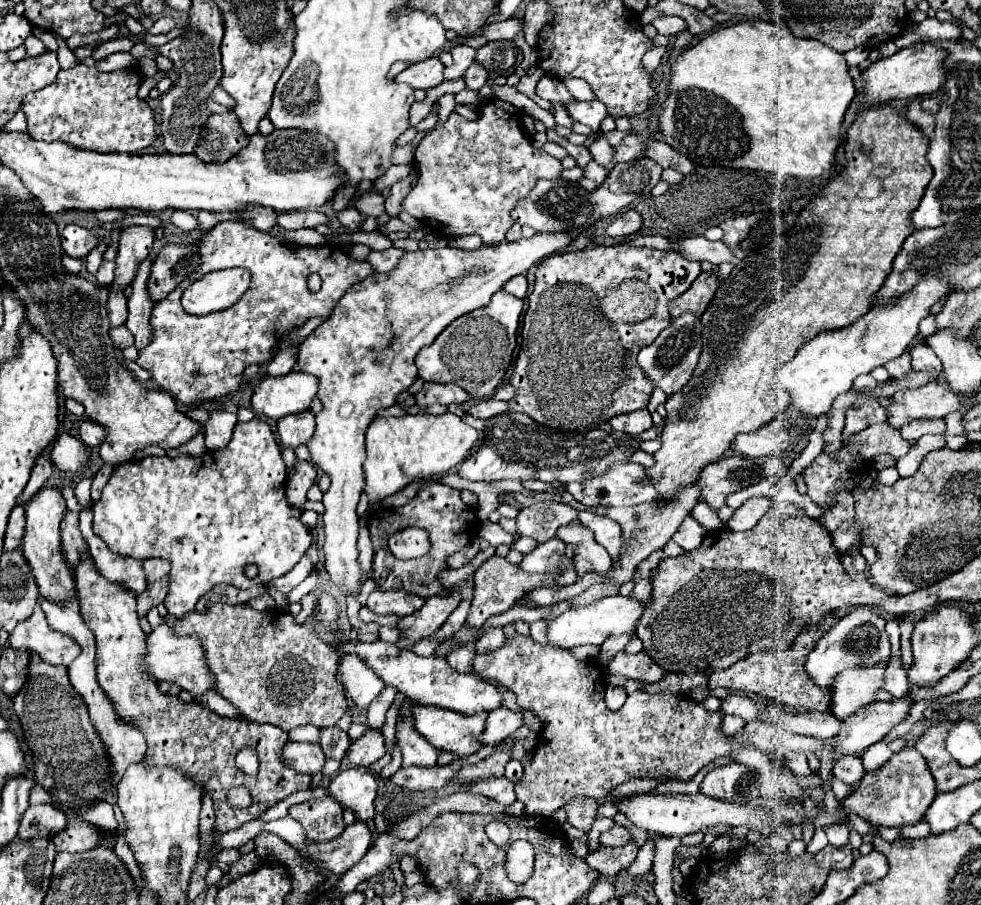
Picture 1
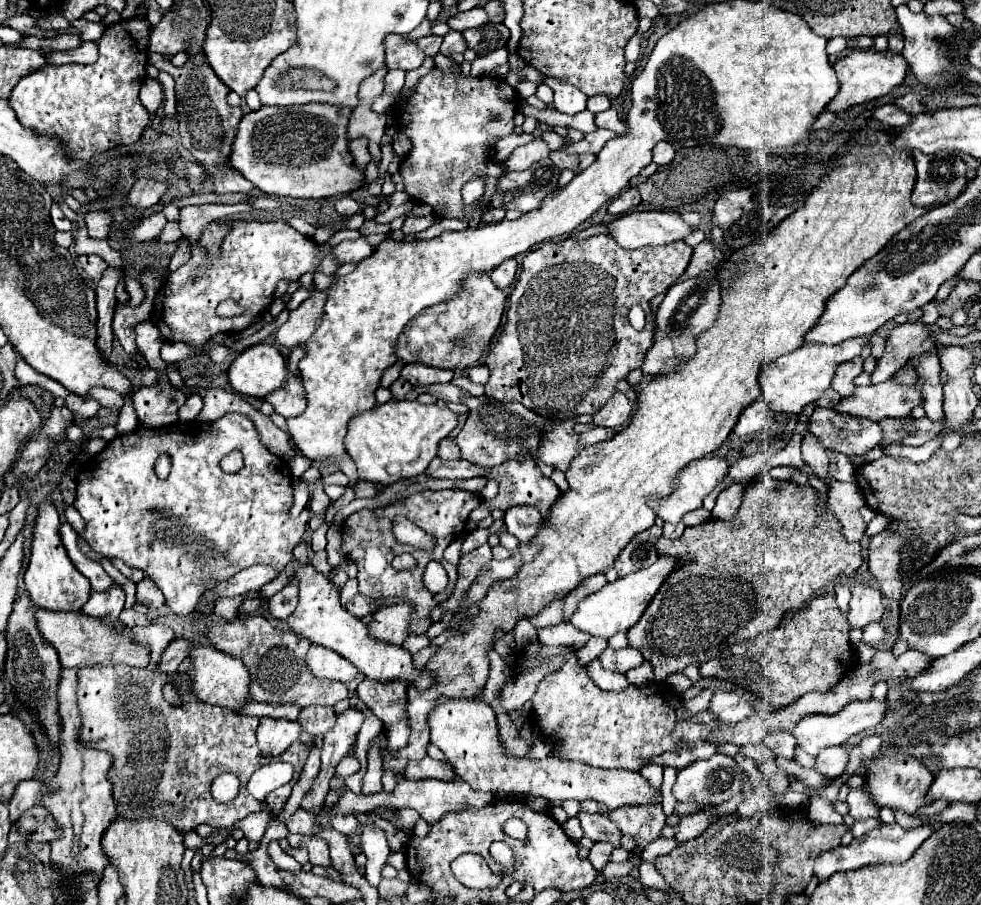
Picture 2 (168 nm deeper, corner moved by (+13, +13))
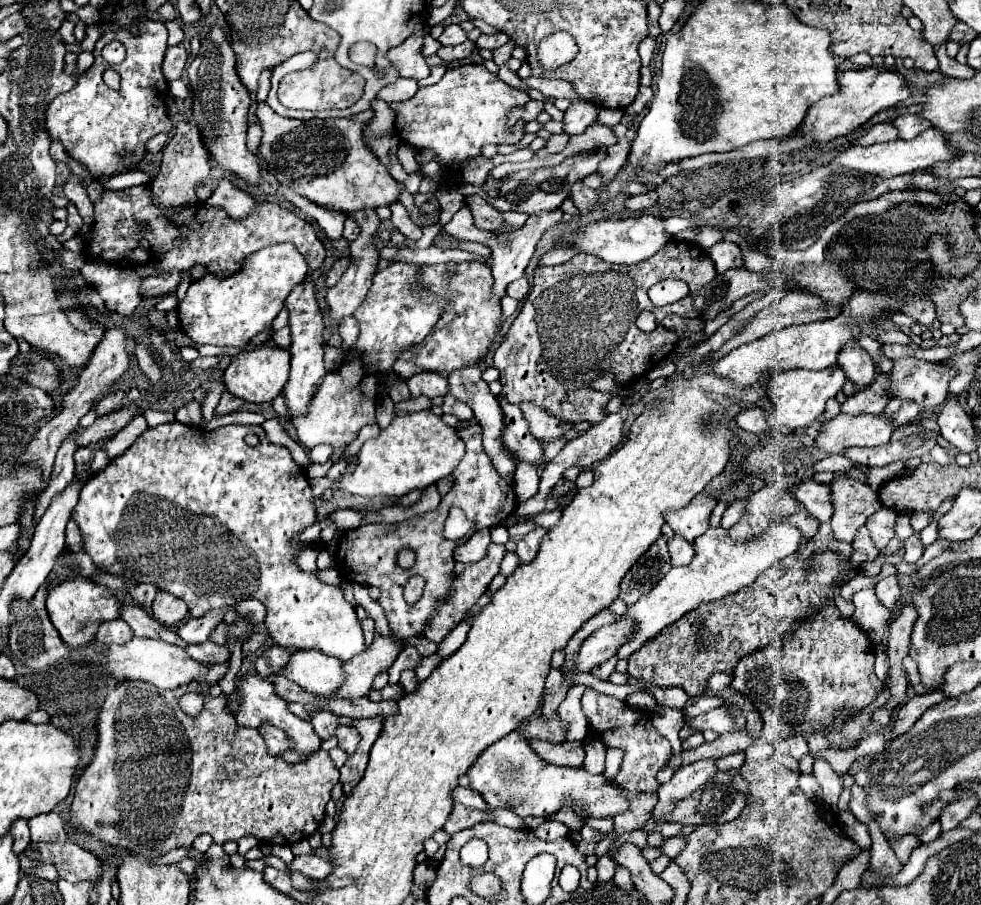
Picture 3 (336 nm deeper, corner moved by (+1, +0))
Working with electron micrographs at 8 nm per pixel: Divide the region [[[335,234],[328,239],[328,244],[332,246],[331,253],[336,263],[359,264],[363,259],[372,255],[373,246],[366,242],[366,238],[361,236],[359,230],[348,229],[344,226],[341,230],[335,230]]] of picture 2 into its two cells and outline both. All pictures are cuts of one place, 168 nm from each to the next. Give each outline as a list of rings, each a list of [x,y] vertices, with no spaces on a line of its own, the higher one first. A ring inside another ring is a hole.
[[[344,226],[341,227],[341,230],[335,230],[335,234],[328,239],[328,244],[332,247],[338,245],[338,243],[342,243],[342,241],[355,241],[355,239],[359,239],[361,237],[361,233],[359,230],[348,229]]]
[[[365,237],[355,239],[355,241],[342,241],[332,248],[331,253],[336,263],[344,265],[344,263],[359,264],[363,259],[367,259],[372,255],[373,246],[366,242]]]

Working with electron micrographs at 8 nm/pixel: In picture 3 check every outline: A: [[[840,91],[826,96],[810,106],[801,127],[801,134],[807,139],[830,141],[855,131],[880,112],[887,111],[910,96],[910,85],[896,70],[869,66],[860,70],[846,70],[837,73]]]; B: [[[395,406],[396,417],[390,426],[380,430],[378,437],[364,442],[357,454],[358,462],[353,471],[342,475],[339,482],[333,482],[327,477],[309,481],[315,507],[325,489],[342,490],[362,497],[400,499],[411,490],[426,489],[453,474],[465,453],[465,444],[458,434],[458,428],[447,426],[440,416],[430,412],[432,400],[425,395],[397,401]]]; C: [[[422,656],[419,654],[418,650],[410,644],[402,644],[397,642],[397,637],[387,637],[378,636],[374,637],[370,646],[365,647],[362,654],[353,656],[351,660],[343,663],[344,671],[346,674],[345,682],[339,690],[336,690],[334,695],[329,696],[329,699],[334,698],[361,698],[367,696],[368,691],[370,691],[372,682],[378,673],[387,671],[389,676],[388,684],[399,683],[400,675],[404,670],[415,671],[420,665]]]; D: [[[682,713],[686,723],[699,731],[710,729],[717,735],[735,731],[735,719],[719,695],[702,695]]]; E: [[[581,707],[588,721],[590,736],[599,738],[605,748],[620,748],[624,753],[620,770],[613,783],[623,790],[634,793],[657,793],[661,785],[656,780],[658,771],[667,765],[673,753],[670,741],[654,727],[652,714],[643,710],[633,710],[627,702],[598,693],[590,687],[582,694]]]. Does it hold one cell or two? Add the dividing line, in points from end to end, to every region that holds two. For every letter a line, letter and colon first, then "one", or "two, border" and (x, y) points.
A: one
B: two, border (429, 410), (420, 409), (397, 415)
C: two, border (403, 644), (401, 652), (389, 666), (388, 670)
D: two, border (723, 704), (705, 713), (691, 717), (686, 722)
E: one

